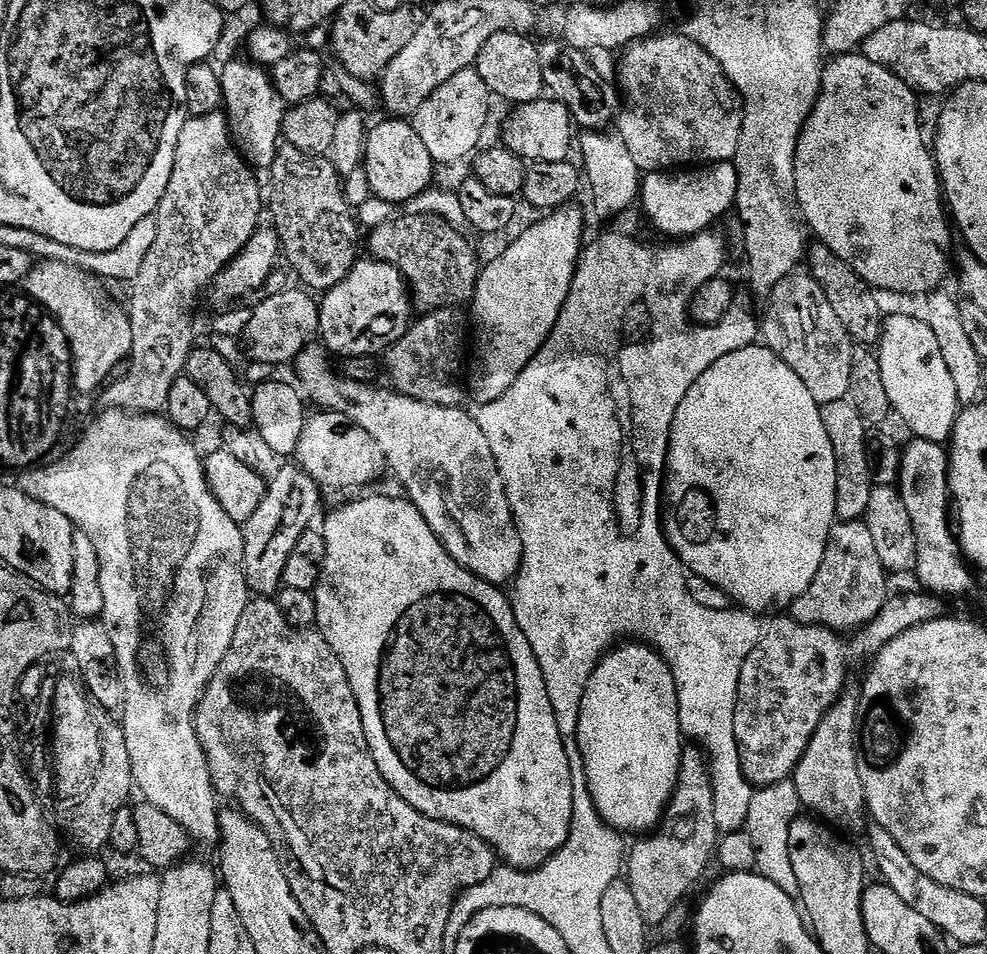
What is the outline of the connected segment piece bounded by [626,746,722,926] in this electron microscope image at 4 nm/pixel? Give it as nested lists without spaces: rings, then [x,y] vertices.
[[[685,747],[676,789],[664,809],[664,816],[655,831],[637,839],[640,841],[633,848],[631,845],[626,856],[626,879],[634,898],[638,901],[638,910],[642,910],[642,918],[648,925],[657,926],[664,918],[669,917],[674,906],[689,899],[692,887],[703,878],[708,863],[713,863],[721,837],[718,822],[714,822],[714,790],[709,761],[699,747]]]

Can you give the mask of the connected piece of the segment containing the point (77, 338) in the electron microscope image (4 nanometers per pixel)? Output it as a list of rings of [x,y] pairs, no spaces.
[[[58,260],[37,263],[23,281],[23,291],[34,294],[43,308],[47,308],[68,339],[72,351],[72,382],[78,390],[99,393],[116,367],[123,365],[132,354],[132,327],[123,307],[111,308],[103,304],[104,292],[101,281],[81,268],[63,264]]]

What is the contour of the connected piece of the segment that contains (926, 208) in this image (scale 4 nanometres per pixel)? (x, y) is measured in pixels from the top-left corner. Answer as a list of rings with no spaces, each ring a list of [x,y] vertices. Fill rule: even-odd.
[[[845,54],[829,61],[822,68],[820,96],[796,142],[794,174],[799,215],[811,235],[813,232],[819,243],[834,250],[872,289],[884,294],[929,294],[945,283],[947,272],[949,275],[954,243],[940,174],[929,141],[924,141],[920,129],[917,93],[902,78],[862,54]]]

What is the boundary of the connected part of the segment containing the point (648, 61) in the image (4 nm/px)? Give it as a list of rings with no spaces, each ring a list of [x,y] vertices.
[[[653,34],[637,40],[621,55],[625,56],[620,60],[620,84],[618,80],[618,88],[622,93],[622,107],[618,112],[619,139],[623,140],[626,150],[630,150],[634,162],[644,174],[676,170],[681,166],[735,161],[744,125],[740,93],[720,63],[705,48],[698,46],[698,42],[683,34],[660,35]]]

